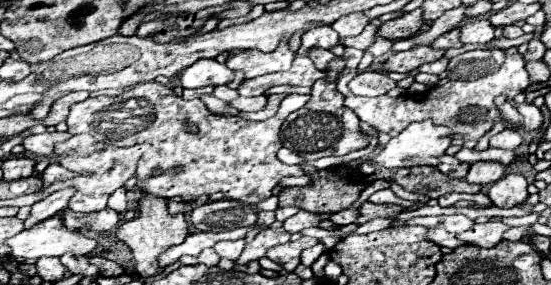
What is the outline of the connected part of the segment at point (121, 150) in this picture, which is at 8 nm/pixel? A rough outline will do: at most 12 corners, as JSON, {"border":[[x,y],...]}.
{"border":[[151,145],[105,147],[89,155],[61,153],[77,175],[43,189],[73,187],[67,207],[95,213],[135,175]]}

